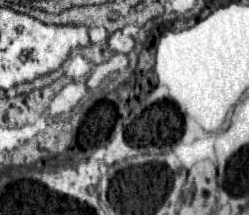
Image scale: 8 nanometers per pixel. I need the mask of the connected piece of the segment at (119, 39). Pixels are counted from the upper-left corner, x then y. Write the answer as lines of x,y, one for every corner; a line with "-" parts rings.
115,32
111,38
109,38
109,48
113,52
123,52
123,54
129,54
133,48
135,48
135,40
123,32

